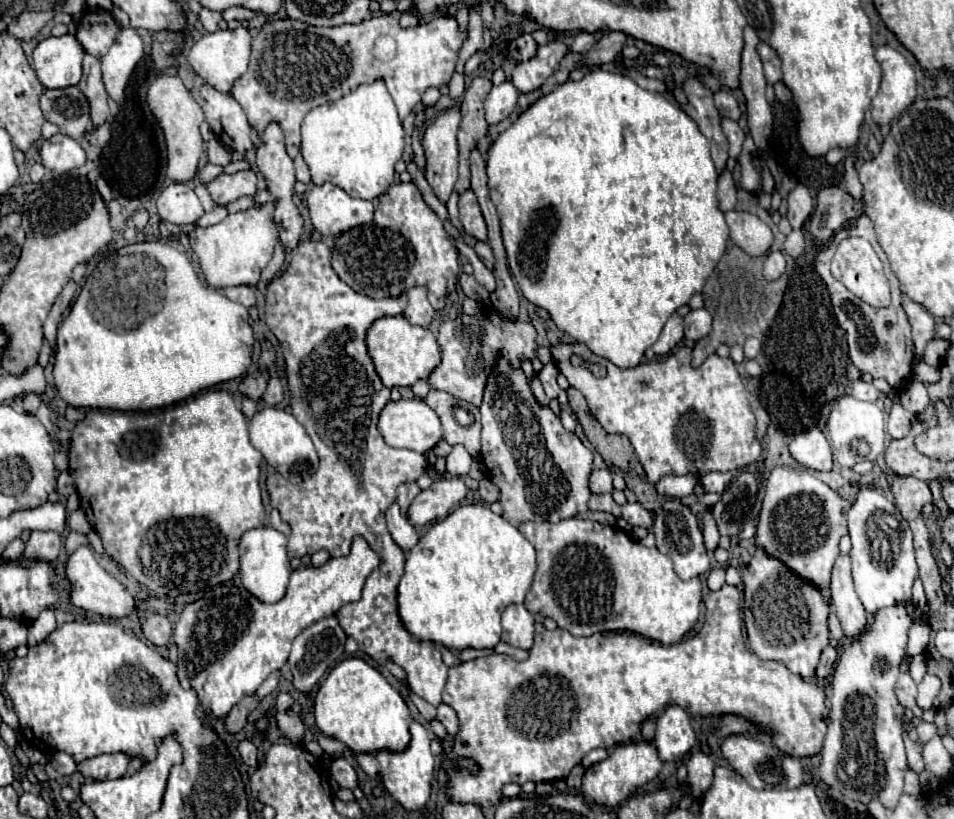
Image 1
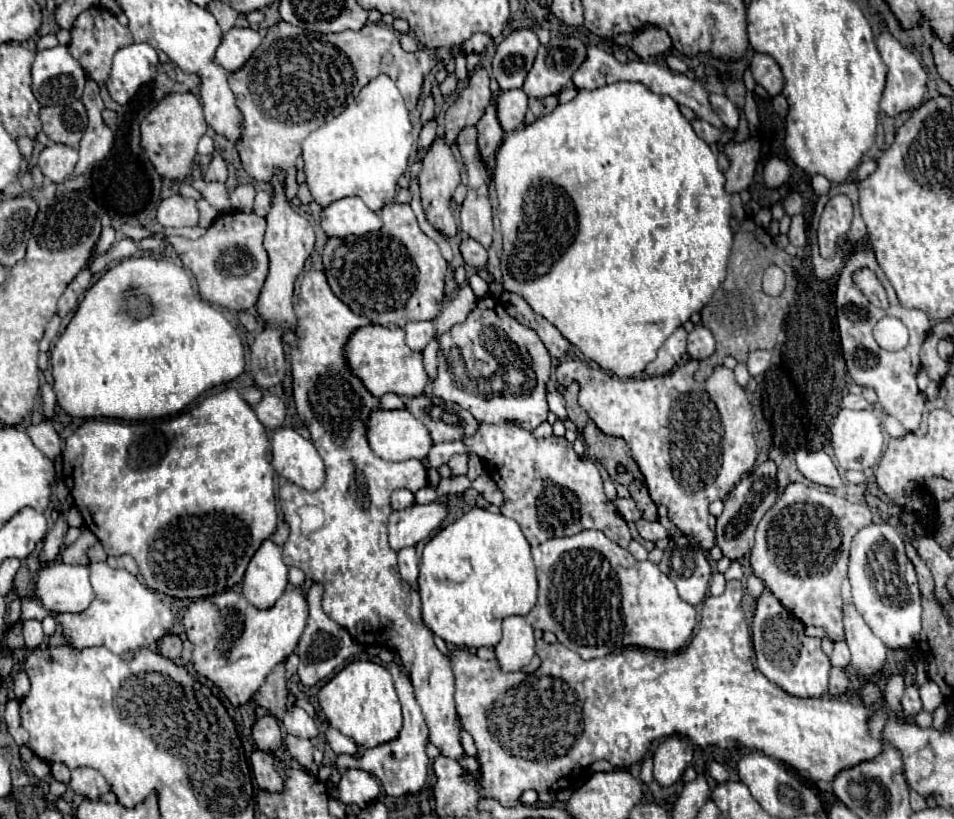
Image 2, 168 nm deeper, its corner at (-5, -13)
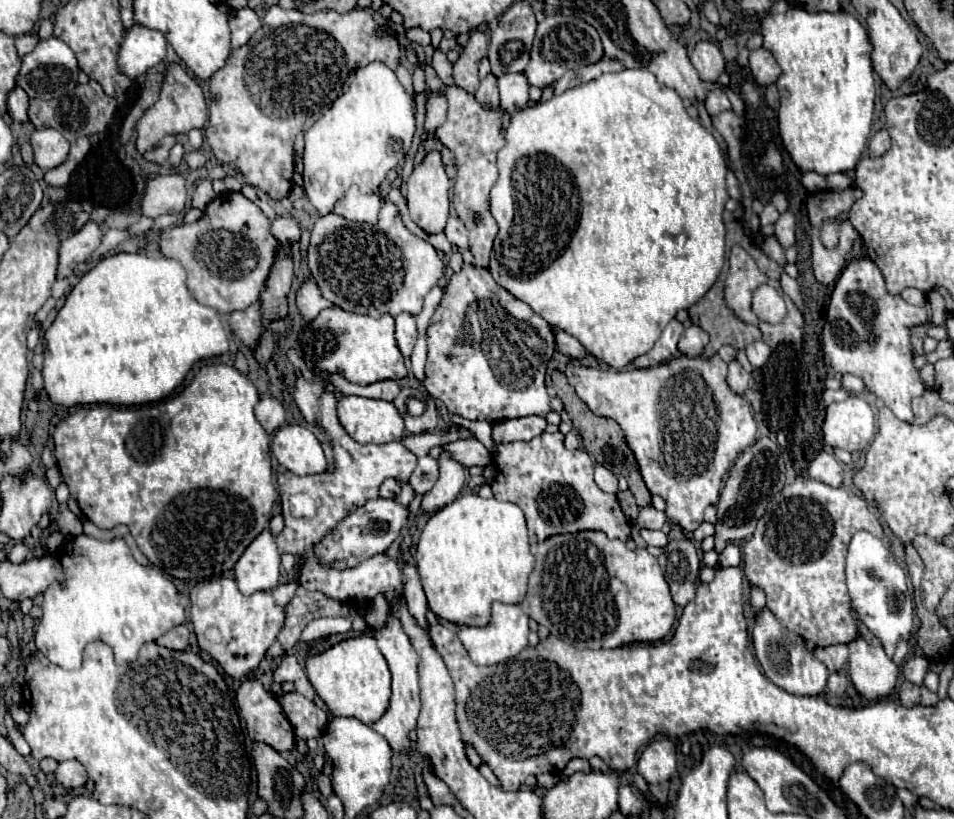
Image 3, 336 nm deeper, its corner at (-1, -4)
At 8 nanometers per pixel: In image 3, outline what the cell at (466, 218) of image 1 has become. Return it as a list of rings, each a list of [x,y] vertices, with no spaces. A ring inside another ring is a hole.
[[[439,47],[433,51],[433,67],[445,85],[445,97],[449,101],[447,121],[437,129],[435,137],[455,155],[457,177],[453,181],[453,207],[457,209],[459,219],[465,223],[469,231],[469,249],[473,253],[475,265],[487,267],[493,249],[493,239],[497,235],[497,225],[489,211],[489,191],[497,181],[495,155],[505,145],[505,133],[503,133],[505,111],[501,107],[499,109],[485,107],[471,93],[457,87],[453,81],[451,63],[447,61],[445,53],[439,51]]]

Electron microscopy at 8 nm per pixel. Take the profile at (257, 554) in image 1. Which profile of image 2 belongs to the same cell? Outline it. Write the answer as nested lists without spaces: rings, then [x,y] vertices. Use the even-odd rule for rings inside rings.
[[[265,540],[245,570],[243,596],[255,608],[267,610],[275,606],[287,584],[287,566],[283,562],[281,548],[271,540]]]

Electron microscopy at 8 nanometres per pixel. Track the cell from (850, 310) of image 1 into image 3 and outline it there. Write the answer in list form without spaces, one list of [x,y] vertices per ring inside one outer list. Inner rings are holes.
[[[871,259],[851,261],[835,283],[827,309],[821,341],[823,351],[837,373],[851,373],[863,379],[883,403],[907,423],[913,423],[911,399],[925,391],[919,371],[913,367],[909,329],[927,321],[927,309],[909,305],[901,295],[887,293],[885,279]]]

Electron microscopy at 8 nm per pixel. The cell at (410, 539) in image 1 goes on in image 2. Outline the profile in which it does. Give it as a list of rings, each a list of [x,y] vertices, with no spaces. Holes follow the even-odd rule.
[[[411,546],[411,548],[401,548],[397,552],[399,556],[399,572],[403,576],[405,582],[409,582],[413,588],[417,588],[417,574],[419,574],[419,556],[417,556],[417,550]]]

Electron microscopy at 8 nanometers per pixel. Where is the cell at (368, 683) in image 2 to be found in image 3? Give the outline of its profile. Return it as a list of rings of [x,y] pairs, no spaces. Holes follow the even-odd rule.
[[[373,635],[349,637],[323,653],[307,657],[307,677],[317,695],[335,717],[355,717],[367,725],[375,723],[391,697],[391,673]]]

